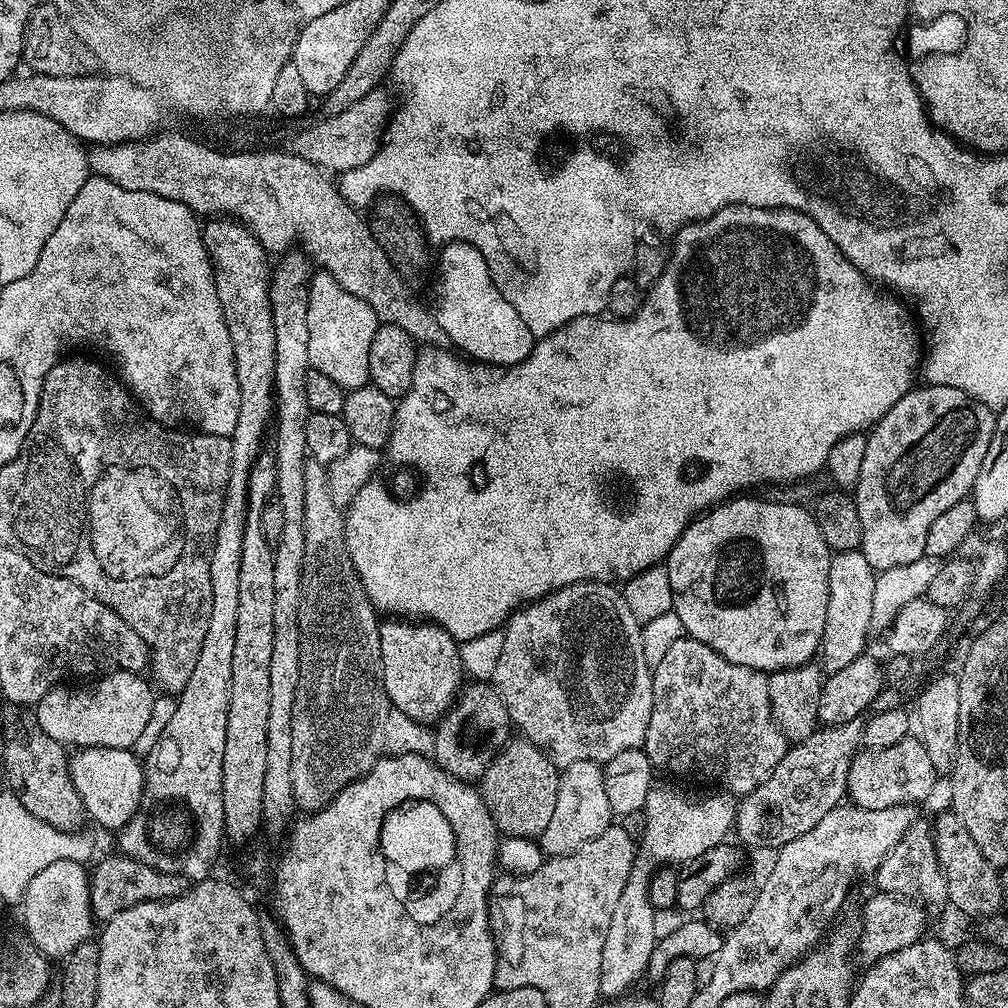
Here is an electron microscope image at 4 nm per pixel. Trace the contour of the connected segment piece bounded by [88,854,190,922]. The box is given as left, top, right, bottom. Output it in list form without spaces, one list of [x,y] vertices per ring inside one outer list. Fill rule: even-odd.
[[[123,854],[108,856],[105,860],[95,861],[96,869],[90,872],[88,885],[90,886],[90,902],[92,914],[97,921],[106,922],[114,914],[126,910],[130,906],[138,906],[142,902],[154,902],[155,900],[169,900],[178,898],[183,892],[187,892],[190,882],[185,876],[159,872],[154,866],[146,866],[134,858]]]

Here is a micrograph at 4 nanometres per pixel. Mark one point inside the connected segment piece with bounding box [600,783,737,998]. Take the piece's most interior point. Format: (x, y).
(678, 825)

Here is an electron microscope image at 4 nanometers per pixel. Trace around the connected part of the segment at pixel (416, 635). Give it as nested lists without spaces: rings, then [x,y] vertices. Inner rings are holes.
[[[388,618],[380,625],[382,682],[388,703],[414,722],[432,726],[451,710],[465,683],[460,644],[441,624]]]

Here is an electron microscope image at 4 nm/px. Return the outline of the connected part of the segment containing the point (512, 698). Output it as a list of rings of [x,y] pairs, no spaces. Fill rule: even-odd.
[[[585,582],[571,584],[544,596],[541,600],[534,600],[517,608],[506,621],[506,631],[502,642],[502,655],[498,658],[498,666],[494,670],[491,683],[502,694],[502,702],[506,702],[506,710],[510,714],[515,731],[534,746],[538,746],[556,764],[557,768],[564,769],[570,762],[593,760],[601,766],[614,754],[622,754],[622,750],[643,748],[646,738],[646,726],[650,726],[650,714],[654,702],[654,686],[652,685],[652,668],[648,666],[642,652],[641,632],[642,624],[630,612],[623,591],[612,584],[597,584]]]

